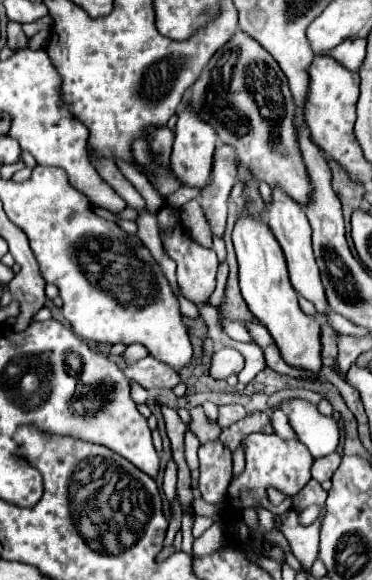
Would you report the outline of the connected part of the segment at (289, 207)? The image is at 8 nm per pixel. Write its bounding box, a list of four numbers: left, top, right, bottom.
[268,187,328,313]

